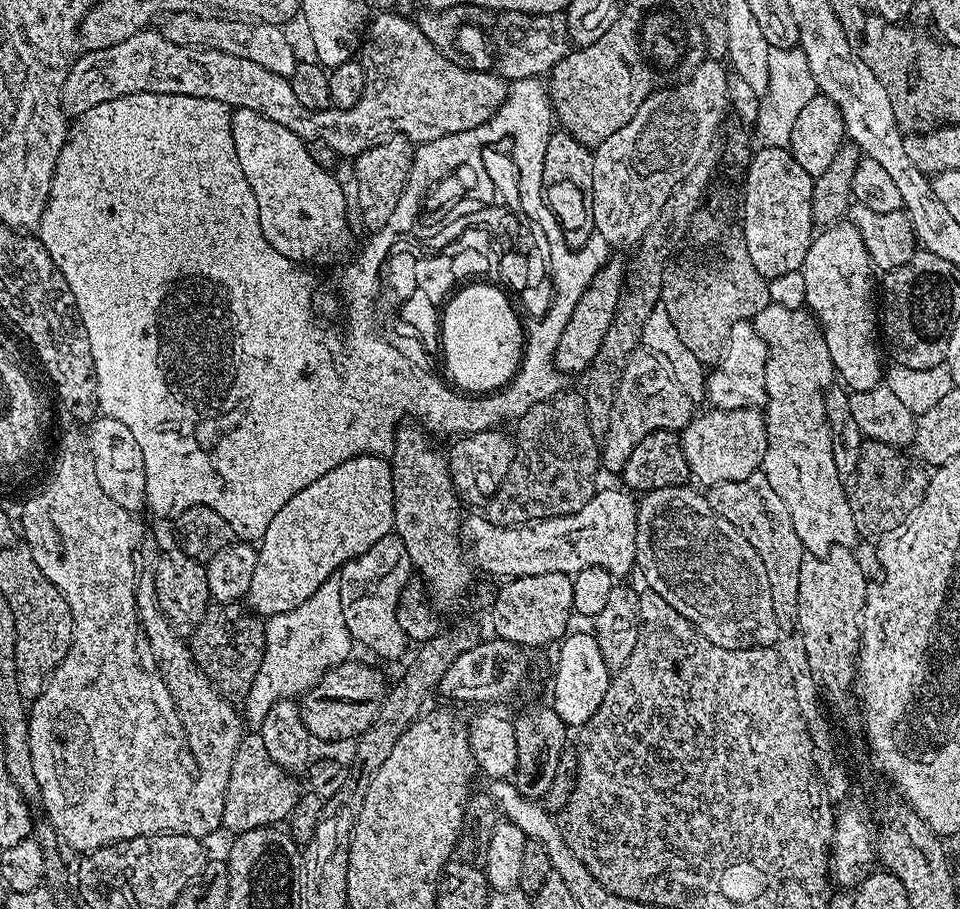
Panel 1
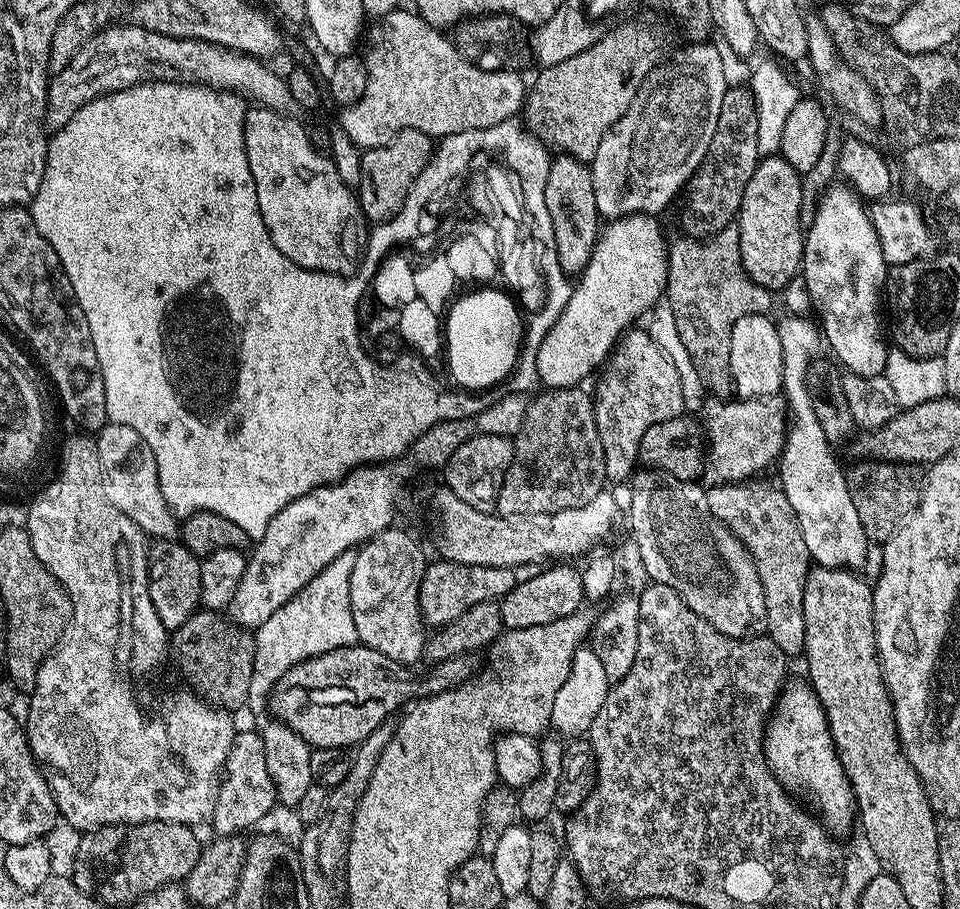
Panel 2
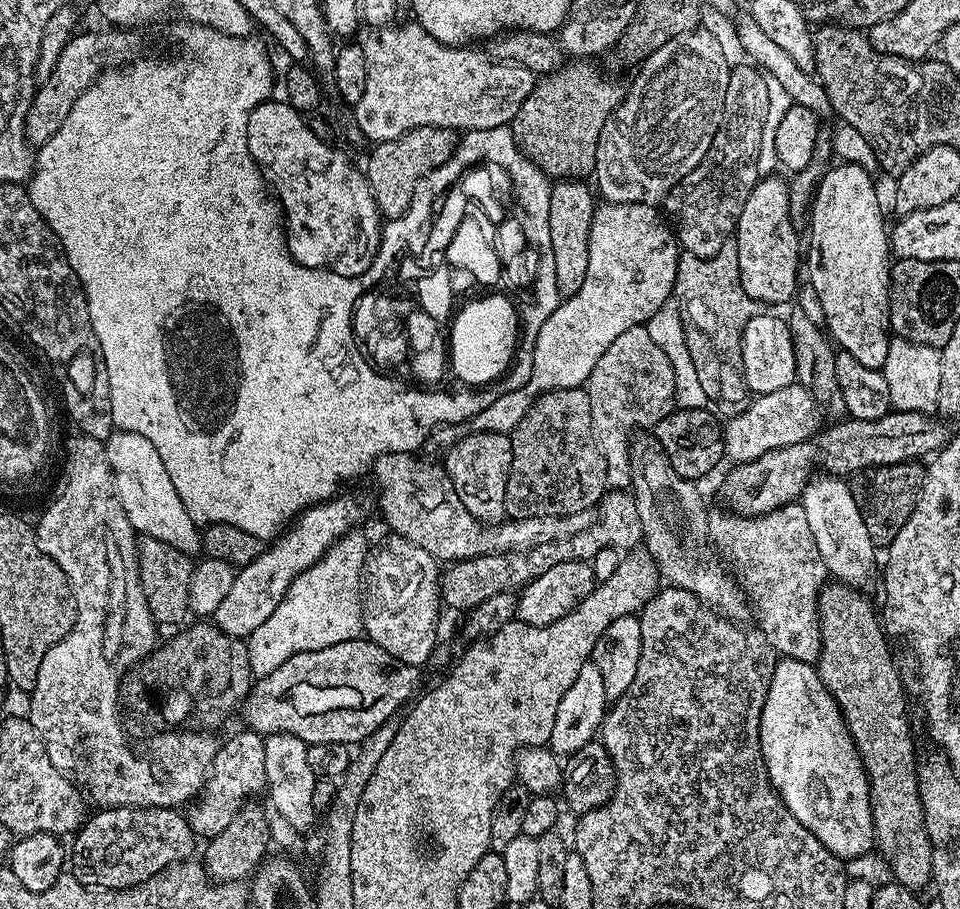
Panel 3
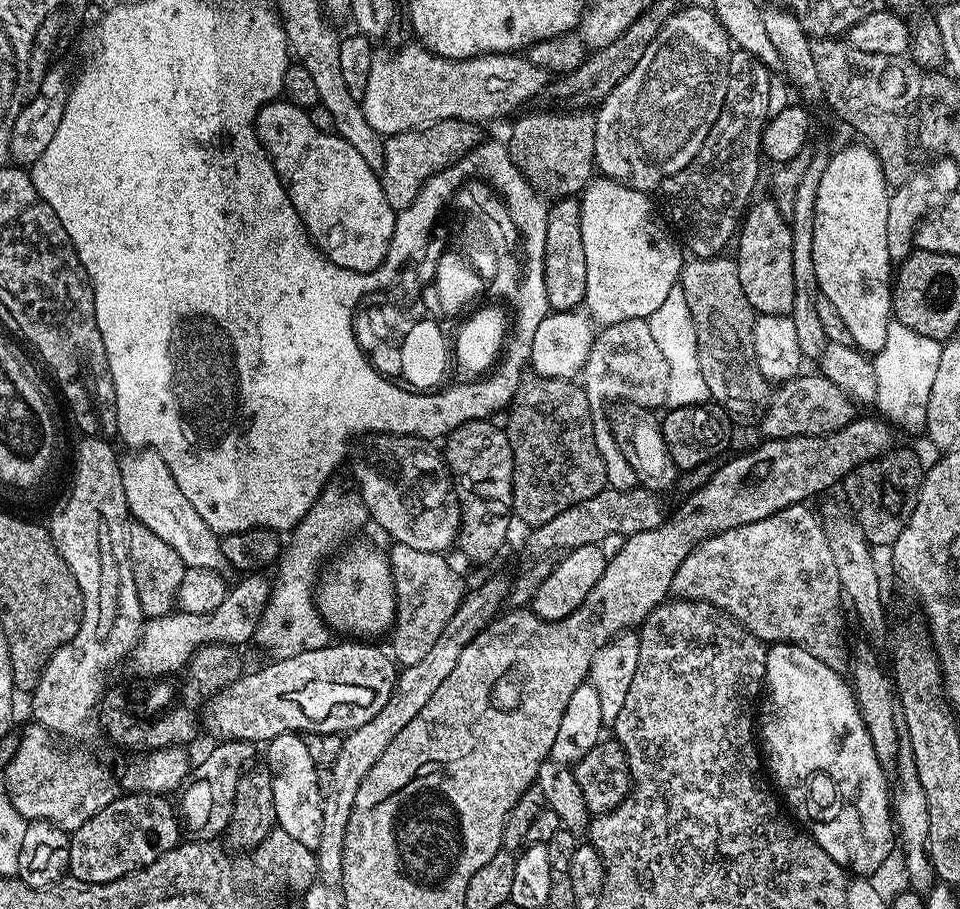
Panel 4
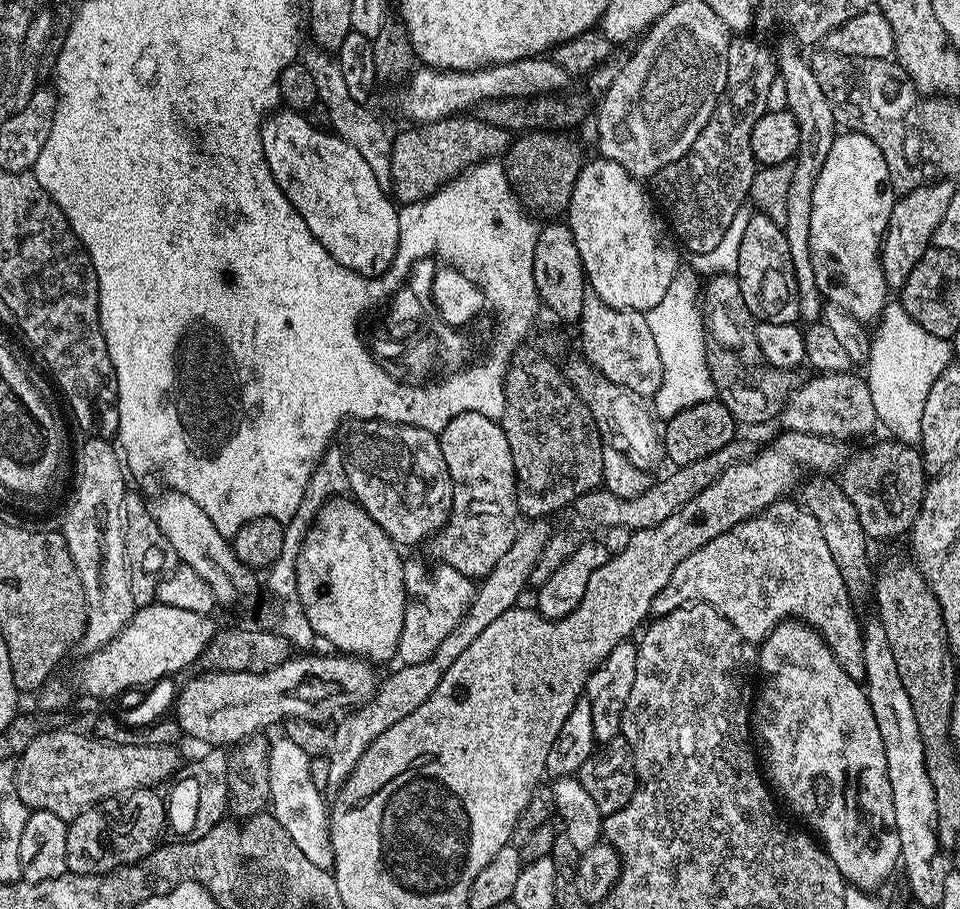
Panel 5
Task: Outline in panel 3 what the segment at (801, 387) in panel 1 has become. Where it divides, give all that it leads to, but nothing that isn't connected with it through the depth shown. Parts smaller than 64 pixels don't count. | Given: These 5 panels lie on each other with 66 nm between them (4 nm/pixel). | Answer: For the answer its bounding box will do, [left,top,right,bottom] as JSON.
[798,474,878,590]

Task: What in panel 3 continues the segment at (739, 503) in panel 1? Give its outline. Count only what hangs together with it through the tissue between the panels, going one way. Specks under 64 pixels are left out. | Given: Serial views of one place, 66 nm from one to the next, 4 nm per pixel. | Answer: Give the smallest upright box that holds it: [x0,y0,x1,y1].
[708,502,829,665]

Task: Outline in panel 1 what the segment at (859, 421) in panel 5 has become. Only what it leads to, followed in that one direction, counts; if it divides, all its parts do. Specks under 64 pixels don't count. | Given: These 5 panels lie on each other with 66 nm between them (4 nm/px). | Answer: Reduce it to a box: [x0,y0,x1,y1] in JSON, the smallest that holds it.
[679,408,768,486]

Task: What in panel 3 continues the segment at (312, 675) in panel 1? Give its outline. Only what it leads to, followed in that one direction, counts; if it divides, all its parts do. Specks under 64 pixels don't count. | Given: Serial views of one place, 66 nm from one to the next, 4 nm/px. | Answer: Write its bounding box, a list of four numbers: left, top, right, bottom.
[246,528,370,677]

